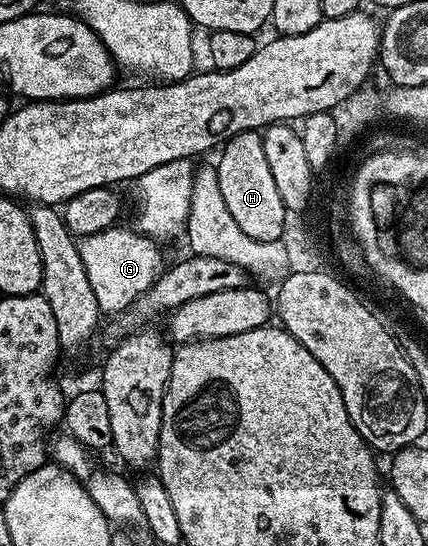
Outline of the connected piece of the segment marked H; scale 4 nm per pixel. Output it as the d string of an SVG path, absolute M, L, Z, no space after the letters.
M256 130L241 132L225 142L220 153L215 168L227 211L231 212L239 228L254 241L280 241L289 212L276 190L260 134Z

